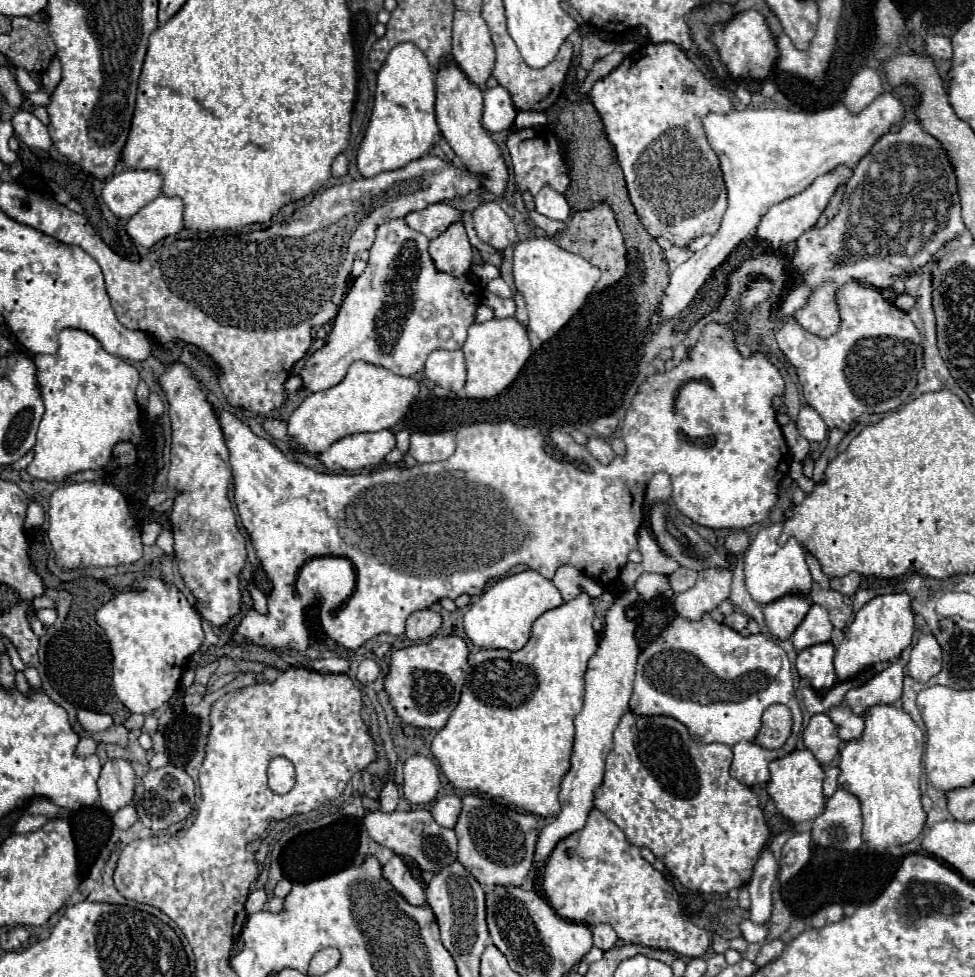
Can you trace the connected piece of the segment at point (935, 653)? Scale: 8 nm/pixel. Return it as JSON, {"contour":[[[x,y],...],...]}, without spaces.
{"contour":[[[932,634],[918,638],[908,660],[908,676],[918,682],[928,682],[942,670],[942,648]]]}

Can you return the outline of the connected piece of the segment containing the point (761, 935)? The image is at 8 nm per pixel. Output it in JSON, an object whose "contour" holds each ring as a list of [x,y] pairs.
{"contour":[[[744,920],[740,924],[740,930],[748,942],[764,942],[766,934],[768,934],[766,926],[756,926],[756,924],[752,924],[752,920]]]}

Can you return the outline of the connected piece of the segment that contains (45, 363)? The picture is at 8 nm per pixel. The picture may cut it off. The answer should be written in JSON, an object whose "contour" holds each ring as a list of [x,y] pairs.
{"contour":[[[66,328],[58,334],[58,352],[56,354],[38,354],[34,356],[34,362],[38,366],[38,376],[40,376],[40,390],[42,390],[42,400],[46,406],[44,418],[38,428],[38,440],[34,446],[34,458],[28,464],[26,472],[32,478],[42,478],[48,482],[66,482],[72,472],[78,470],[90,470],[90,468],[100,468],[108,464],[112,456],[112,448],[122,442],[122,440],[132,440],[142,436],[140,428],[140,410],[134,398],[136,384],[140,380],[138,370],[128,364],[126,360],[108,354],[100,342],[90,336],[84,330],[74,330]]]}

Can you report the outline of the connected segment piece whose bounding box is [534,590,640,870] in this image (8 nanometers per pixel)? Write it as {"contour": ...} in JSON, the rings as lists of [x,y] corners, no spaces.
{"contour":[[[626,590],[616,598],[616,602],[612,604],[612,608],[606,616],[606,628],[604,628],[604,636],[600,640],[598,652],[588,662],[584,708],[574,718],[576,738],[574,738],[574,750],[572,750],[572,758],[570,758],[570,770],[562,778],[560,792],[558,792],[562,810],[550,824],[546,824],[542,828],[542,832],[538,836],[536,854],[534,854],[534,868],[536,870],[546,866],[546,860],[550,858],[552,850],[556,848],[556,844],[560,840],[564,840],[566,836],[584,828],[586,818],[588,818],[590,810],[594,808],[594,792],[602,784],[604,760],[606,760],[608,752],[612,750],[612,732],[618,726],[622,714],[628,710],[628,702],[632,696],[634,668],[636,668],[636,660],[640,654],[640,648],[638,648],[636,638],[634,638],[638,622],[630,620],[624,610],[626,610],[626,606],[636,604],[636,602],[638,602],[636,590]]]}

